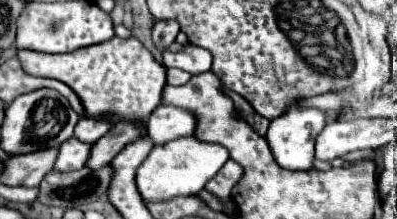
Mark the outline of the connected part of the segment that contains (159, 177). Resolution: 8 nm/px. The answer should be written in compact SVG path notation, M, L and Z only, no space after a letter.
M179 137L165 145L155 145L137 169L137 189L147 201L165 201L179 195L195 195L227 163L229 151L223 145L199 141L197 137Z

